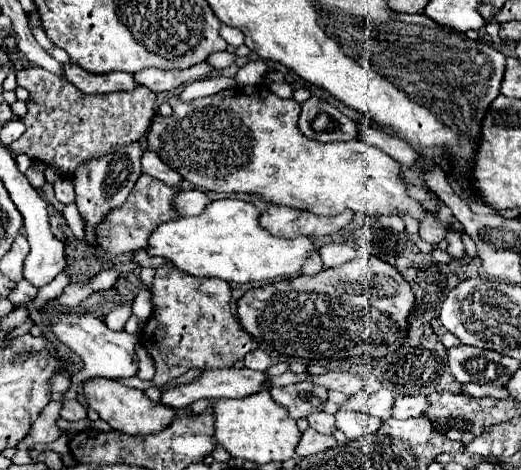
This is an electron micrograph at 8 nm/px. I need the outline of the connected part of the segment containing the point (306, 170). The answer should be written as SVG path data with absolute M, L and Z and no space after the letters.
M238 85L194 101L170 97L168 103L174 113L170 117L156 115L152 119L146 137L148 149L198 189L222 195L248 193L272 205L286 205L314 215L338 215L344 209L350 209L372 219L396 213L408 213L414 219L422 219L422 207L406 195L406 185L400 179L400 163L362 139L346 143L318 143L306 139L298 129L300 105L294 99L276 97L266 85Z

